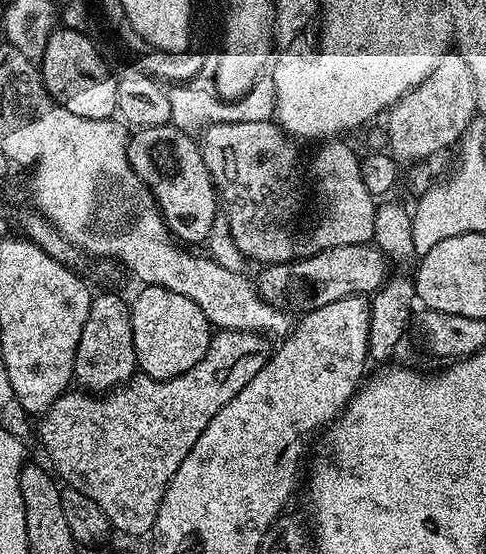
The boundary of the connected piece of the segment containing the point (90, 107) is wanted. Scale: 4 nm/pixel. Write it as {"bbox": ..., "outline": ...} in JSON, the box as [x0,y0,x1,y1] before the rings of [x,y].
{"bbox":[39,28,117,121],"outline":[[[54,28],[39,62],[41,82],[55,101],[67,107],[67,111],[83,119],[108,121],[117,111],[115,107],[117,77],[105,66],[105,61],[101,58],[100,51],[93,46],[92,39],[85,36],[89,35],[79,29]]]}

